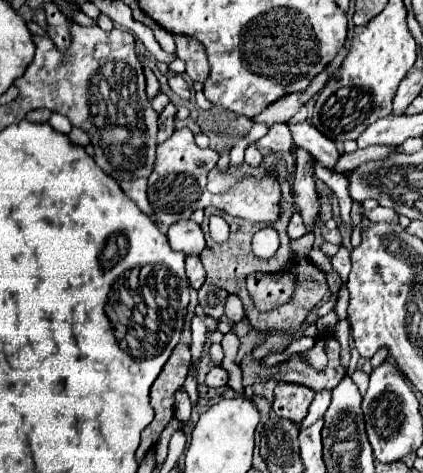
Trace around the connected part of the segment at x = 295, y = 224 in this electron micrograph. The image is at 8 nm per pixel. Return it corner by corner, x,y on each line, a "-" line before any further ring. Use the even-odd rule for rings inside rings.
296,211
296,213
292,215
292,219
290,219
290,225
288,225
288,237
290,237
290,239
298,239
298,237
310,233
310,231
312,231
312,225
306,225
306,223
302,221
300,213

